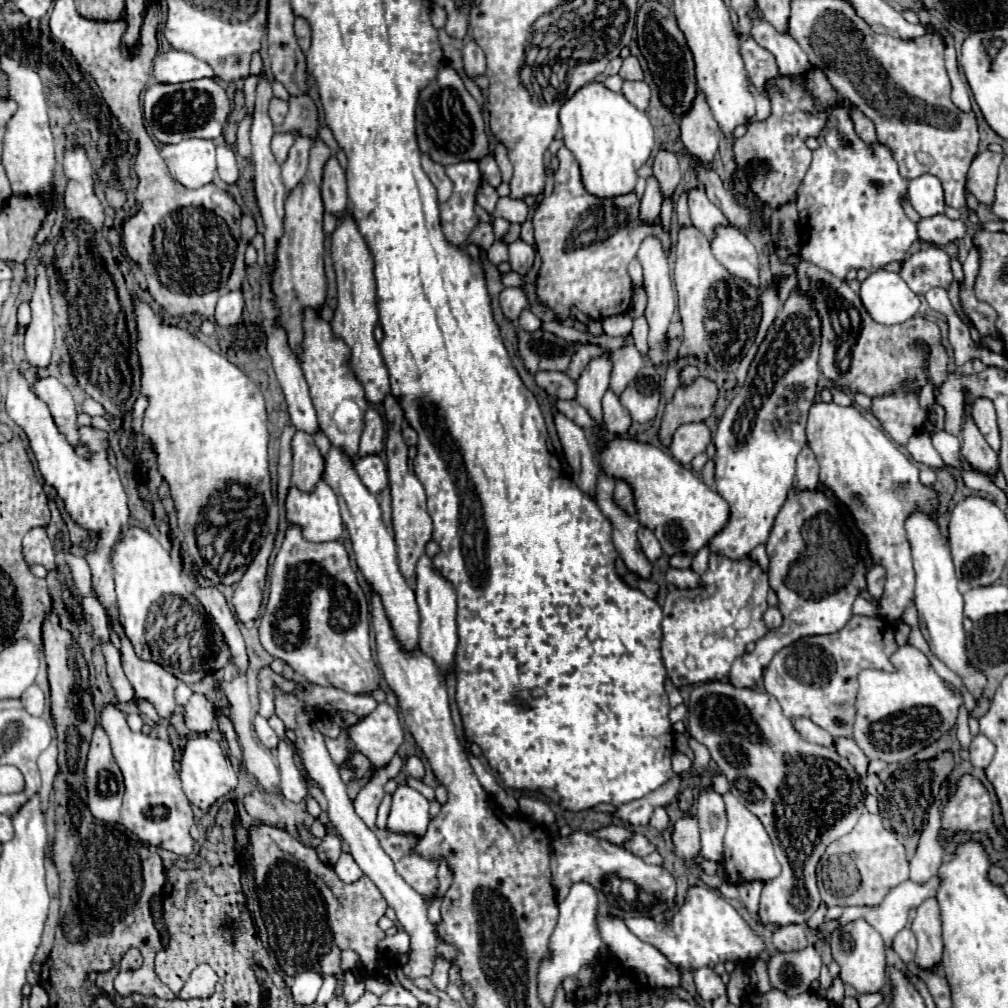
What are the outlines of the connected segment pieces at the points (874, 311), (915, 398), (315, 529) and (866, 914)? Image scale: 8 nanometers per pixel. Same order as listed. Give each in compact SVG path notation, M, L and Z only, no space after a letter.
M878 270L870 274L860 286L860 298L878 324L898 324L918 312L918 296L904 284L896 272Z
M906 378L898 390L872 398L872 414L880 420L884 432L900 446L906 446L914 434L924 432L930 414L928 408L922 410L920 390L912 388L914 382L914 378Z
M320 480L312 492L300 492L296 486L286 496L286 520L302 528L308 542L330 542L342 534L340 506L334 490Z
M932 878L924 884L906 880L892 888L878 906L850 906L842 912L840 924L864 918L870 922L886 944L892 944L892 936L900 932L908 922L910 908L920 906L926 898L932 898L938 888L938 878Z

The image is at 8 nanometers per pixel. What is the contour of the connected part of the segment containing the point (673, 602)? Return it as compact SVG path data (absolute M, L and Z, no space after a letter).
M710 556L710 568L702 574L702 586L696 590L672 590L666 596L664 604L664 620L662 620L662 660L668 676L672 678L676 688L700 684L708 680L724 680L730 672L732 662L744 654L748 642L760 640L768 628L764 628L762 614L766 612L766 594L768 594L768 574L760 570L760 566L744 558L740 562L732 562L728 558Z

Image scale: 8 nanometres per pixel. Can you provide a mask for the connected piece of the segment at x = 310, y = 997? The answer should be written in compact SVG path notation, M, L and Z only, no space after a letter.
M300 972L294 978L294 986L290 988L296 1004L308 1006L316 1000L316 994L322 986L322 976L318 972Z

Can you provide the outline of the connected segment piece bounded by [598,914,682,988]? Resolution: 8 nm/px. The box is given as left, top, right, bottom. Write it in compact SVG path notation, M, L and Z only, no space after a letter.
M600 914L598 920L598 928L600 928L600 936L604 940L604 944L612 950L612 954L616 954L616 958L630 970L634 972L642 972L648 978L648 986L650 988L678 988L682 982L682 972L678 966L674 966L658 948L654 948L652 944L646 944L642 940L638 940L636 936L632 936L632 932L628 932L628 928L624 926L624 922L620 918L608 918L606 914Z

